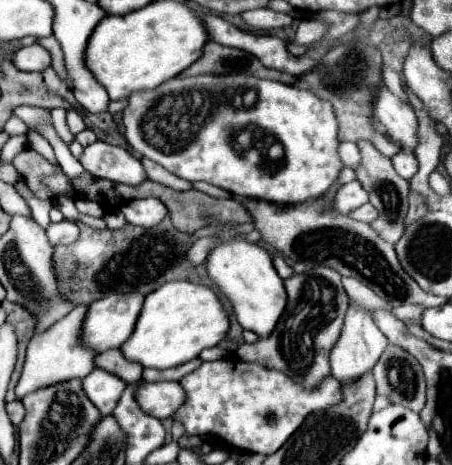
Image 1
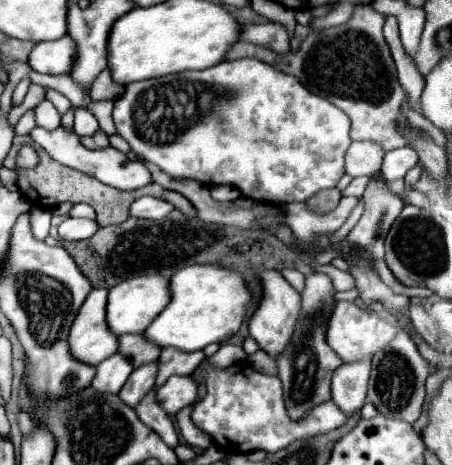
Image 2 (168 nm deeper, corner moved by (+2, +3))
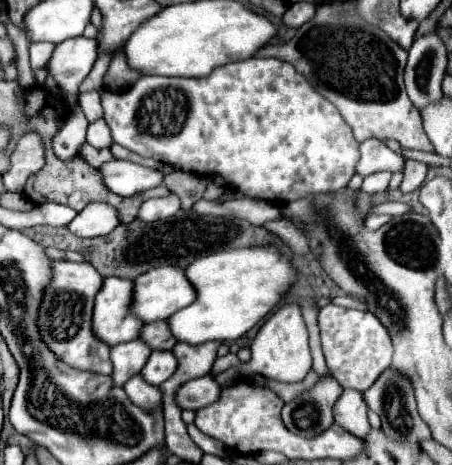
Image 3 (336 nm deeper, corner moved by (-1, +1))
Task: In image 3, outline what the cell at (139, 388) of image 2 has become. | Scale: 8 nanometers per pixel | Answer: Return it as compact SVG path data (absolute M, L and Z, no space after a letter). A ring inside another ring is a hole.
M154 350L140 374L148 384L160 386L164 380L168 380L174 374L176 368L178 368L178 360L170 350Z

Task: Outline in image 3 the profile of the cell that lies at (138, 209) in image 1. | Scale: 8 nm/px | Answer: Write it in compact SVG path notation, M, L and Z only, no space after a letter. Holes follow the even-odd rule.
M168 194L164 198L150 198L140 206L138 218L144 222L154 222L162 218L170 218L180 210L180 198L176 194Z

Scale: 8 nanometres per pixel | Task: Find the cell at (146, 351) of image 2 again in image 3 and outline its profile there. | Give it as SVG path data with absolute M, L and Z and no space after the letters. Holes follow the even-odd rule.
M166 320L144 324L140 338L152 348L152 350L172 350L176 344L176 338L170 332L170 326Z

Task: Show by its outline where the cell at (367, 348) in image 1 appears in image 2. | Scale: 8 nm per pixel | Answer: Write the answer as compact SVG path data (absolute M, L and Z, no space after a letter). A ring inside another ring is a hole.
M363 358L357 362L343 362L333 372L331 382L331 398L339 408L351 416L361 410L367 396L367 380L369 380L371 360Z

